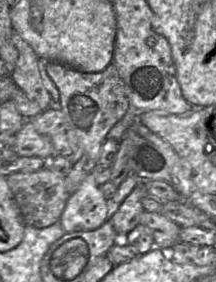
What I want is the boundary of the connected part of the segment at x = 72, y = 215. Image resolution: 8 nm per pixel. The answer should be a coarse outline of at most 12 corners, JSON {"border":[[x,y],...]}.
{"border":[[89,174],[60,217],[66,233],[92,231],[113,206]]}

